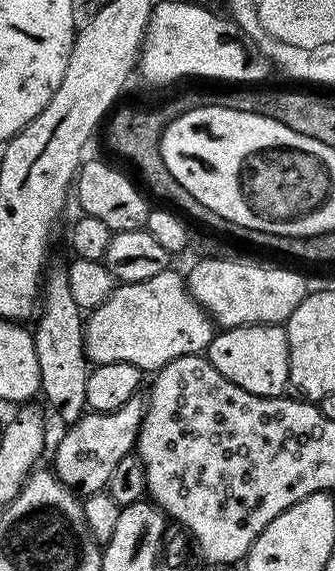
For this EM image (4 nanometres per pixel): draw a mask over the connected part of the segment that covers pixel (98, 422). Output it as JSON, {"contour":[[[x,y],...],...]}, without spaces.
{"contour":[[[136,396],[125,400],[119,410],[112,414],[84,413],[83,417],[66,427],[63,439],[55,446],[55,475],[80,495],[100,493],[106,487],[113,468],[121,464],[126,454],[135,450],[135,441],[147,411],[146,401]]]}

